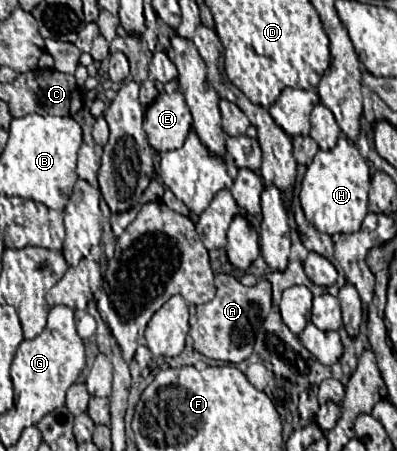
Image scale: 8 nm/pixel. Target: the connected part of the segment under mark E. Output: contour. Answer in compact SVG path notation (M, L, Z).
M179 91L161 93L147 107L143 127L147 131L149 145L155 151L165 153L179 149L191 129L191 113L183 95Z

